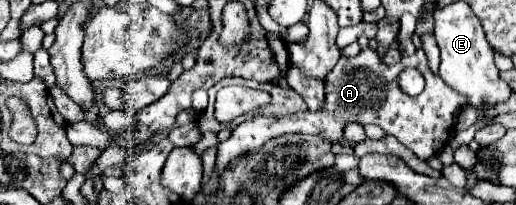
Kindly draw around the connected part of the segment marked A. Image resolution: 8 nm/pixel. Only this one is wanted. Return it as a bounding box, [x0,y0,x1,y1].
[216,49,464,177]

